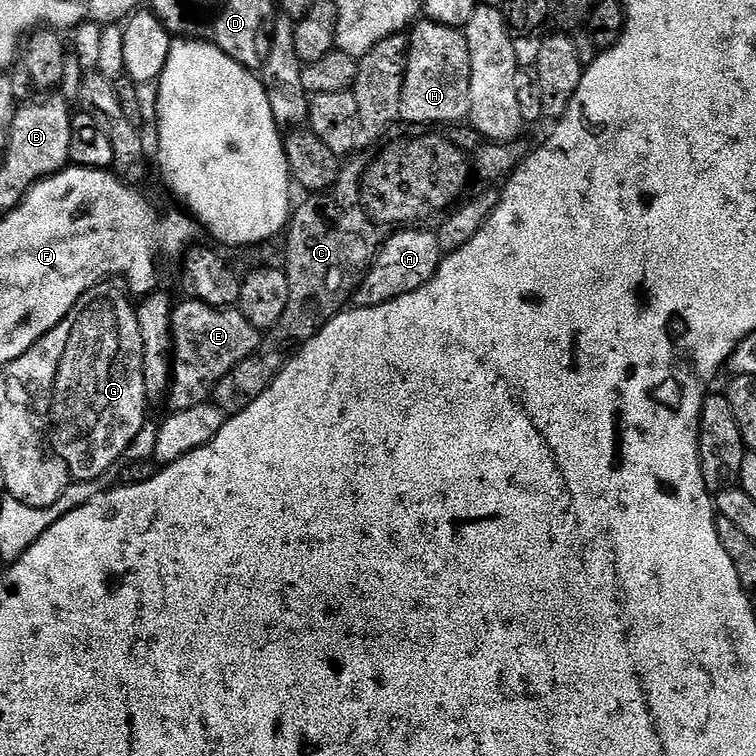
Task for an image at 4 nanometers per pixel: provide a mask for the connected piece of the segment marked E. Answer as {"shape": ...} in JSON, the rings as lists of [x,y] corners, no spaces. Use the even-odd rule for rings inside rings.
{"shape":[[[184,298],[172,309],[172,383],[166,404],[172,412],[209,403],[218,382],[238,362],[256,353],[262,332],[235,307],[211,308],[200,300]]]}

